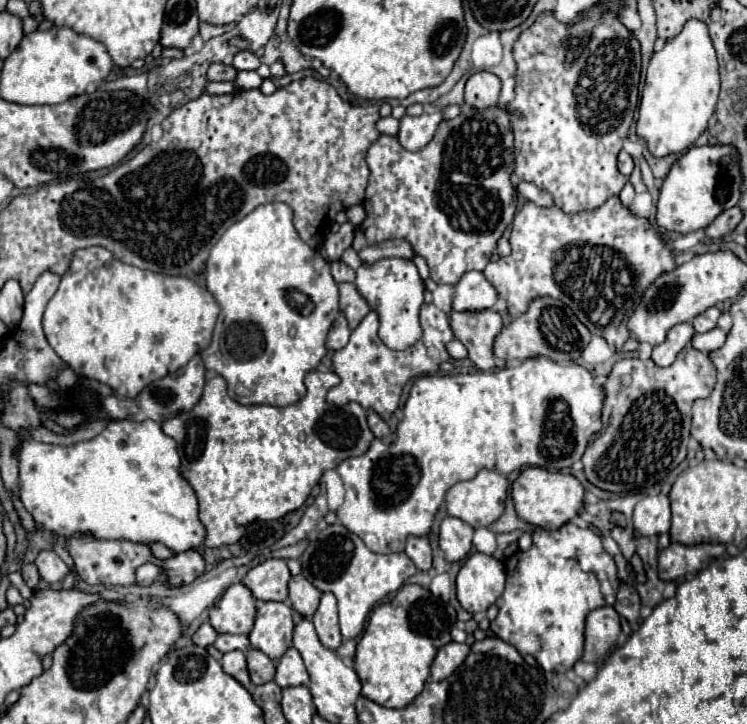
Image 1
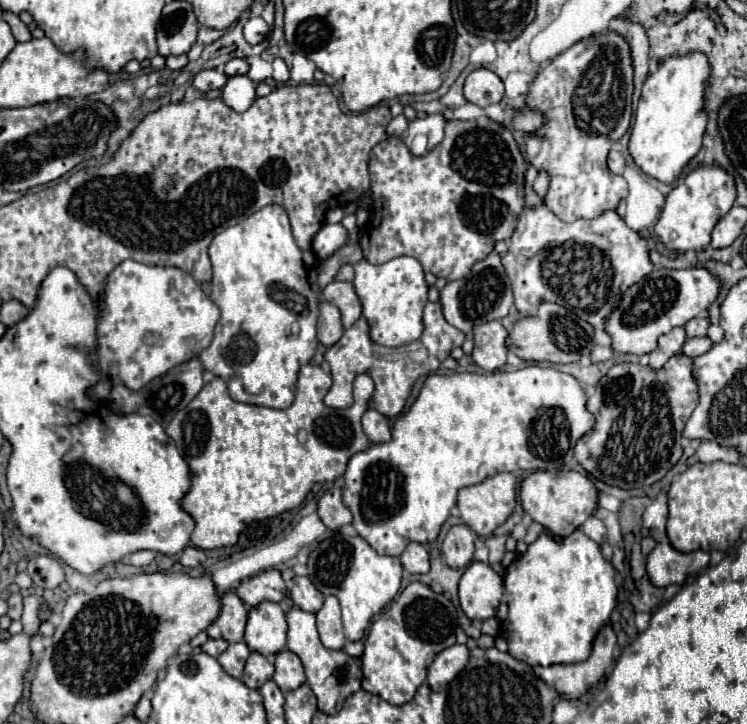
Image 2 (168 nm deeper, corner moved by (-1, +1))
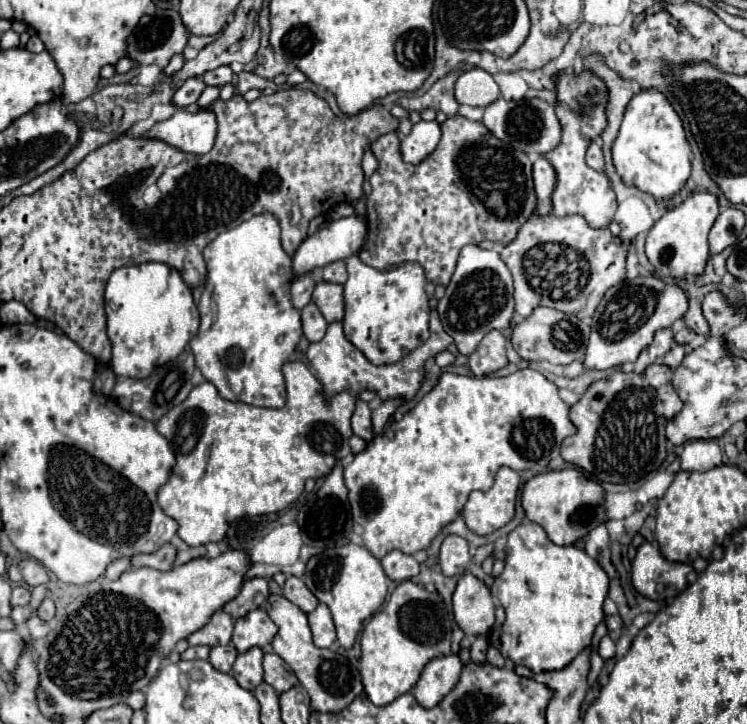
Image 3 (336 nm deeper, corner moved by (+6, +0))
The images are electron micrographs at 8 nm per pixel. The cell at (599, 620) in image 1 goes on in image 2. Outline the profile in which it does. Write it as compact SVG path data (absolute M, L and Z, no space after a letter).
M604 626L594 640L592 654L588 660L580 664L552 664L552 666L536 666L534 674L554 688L566 700L582 698L590 686L598 684L608 666L612 664L612 652L616 648L616 634L612 626Z

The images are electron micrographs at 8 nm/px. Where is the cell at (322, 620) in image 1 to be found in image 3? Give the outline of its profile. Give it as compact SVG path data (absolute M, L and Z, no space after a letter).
M319 603L315 611L311 611L309 615L309 627L313 633L313 641L317 647L331 647L335 641L335 625L333 625L333 617L331 611L327 609L327 605Z

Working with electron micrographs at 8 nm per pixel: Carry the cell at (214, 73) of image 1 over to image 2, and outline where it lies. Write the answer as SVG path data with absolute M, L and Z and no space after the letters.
M212 68L212 70L202 70L194 76L192 80L192 86L200 92L210 92L210 90L220 90L224 84L226 84L226 74L218 68Z

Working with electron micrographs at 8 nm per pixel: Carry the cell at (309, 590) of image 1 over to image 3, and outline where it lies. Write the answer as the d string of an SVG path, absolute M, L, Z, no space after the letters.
M287 577L283 585L283 595L295 603L303 613L311 613L317 607L317 597L307 589L307 585L299 577Z

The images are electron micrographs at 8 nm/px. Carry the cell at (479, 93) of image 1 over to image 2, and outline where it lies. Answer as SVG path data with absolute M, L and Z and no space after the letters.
M486 68L474 70L464 82L464 98L476 106L490 106L500 102L504 96L502 80Z

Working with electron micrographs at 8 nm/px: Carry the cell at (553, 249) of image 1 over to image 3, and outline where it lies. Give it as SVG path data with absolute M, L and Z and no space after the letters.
M531 215L519 229L517 237L503 247L501 259L513 273L515 311L521 317L529 317L535 307L545 305L545 307L553 307L563 313L577 315L579 319L589 319L589 317L593 317L605 291L613 285L619 285L627 273L627 269L625 269L627 247L621 241L621 237L611 235L609 229L591 229L587 225L587 221L579 215L561 217L561 219L555 215L545 215L545 217Z

